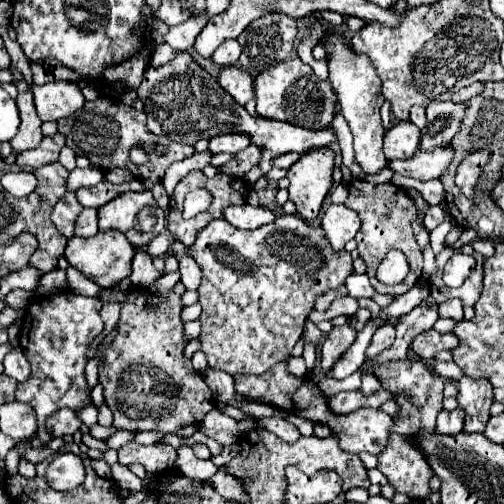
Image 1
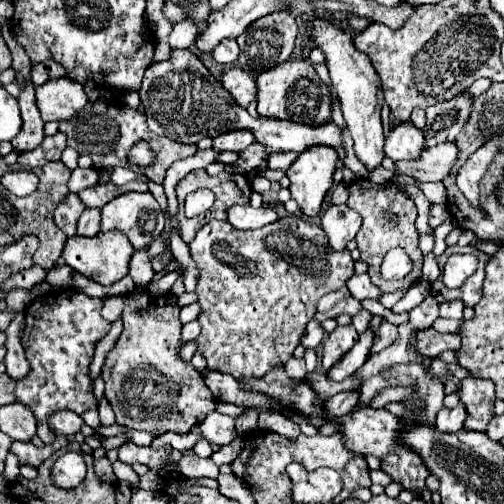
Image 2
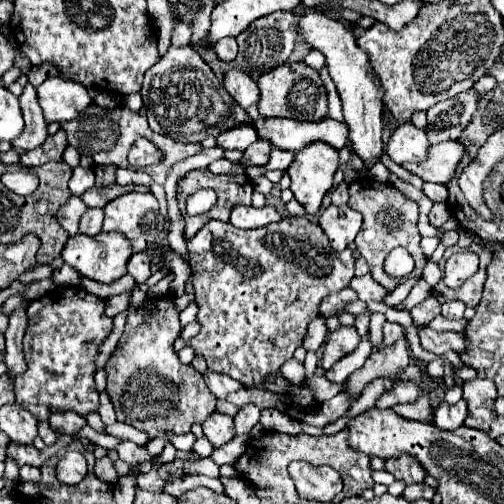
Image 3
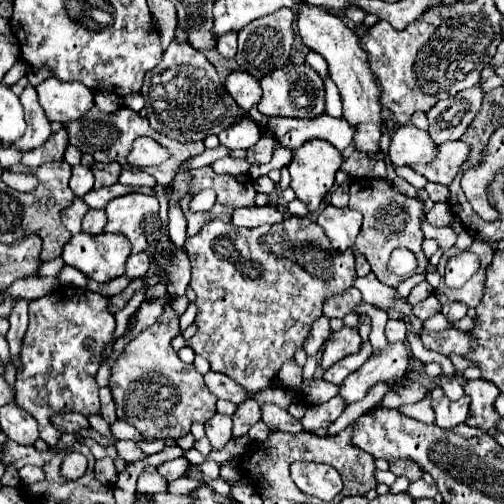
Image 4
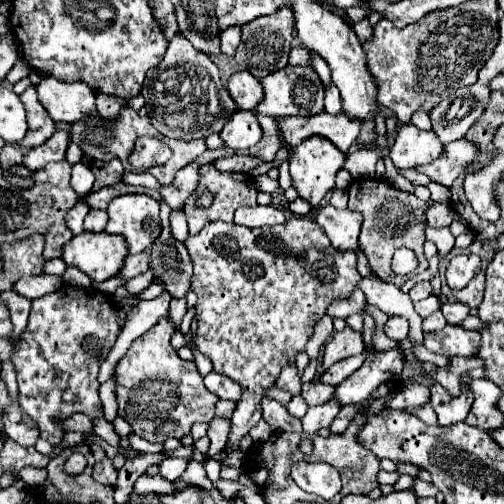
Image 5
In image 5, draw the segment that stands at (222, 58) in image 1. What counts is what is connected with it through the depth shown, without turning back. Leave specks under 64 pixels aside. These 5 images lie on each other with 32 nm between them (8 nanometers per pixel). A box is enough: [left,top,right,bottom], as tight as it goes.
[220,28,240,56]

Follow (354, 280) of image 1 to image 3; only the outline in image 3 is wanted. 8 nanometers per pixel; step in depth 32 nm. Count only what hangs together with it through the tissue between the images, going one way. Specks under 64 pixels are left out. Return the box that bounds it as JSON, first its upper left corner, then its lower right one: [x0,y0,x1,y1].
[350,274,388,302]

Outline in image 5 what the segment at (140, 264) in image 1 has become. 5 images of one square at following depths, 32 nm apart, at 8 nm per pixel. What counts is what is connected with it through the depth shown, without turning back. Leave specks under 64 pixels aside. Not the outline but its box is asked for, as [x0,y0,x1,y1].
[120,252,150,280]

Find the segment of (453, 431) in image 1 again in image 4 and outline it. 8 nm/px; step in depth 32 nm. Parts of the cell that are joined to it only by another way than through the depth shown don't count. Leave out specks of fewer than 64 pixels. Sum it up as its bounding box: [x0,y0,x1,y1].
[432,388,468,428]

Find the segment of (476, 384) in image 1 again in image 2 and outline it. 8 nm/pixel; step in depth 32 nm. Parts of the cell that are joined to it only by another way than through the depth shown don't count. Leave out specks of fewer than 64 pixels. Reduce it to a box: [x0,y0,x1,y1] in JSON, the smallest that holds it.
[460,378,496,432]

